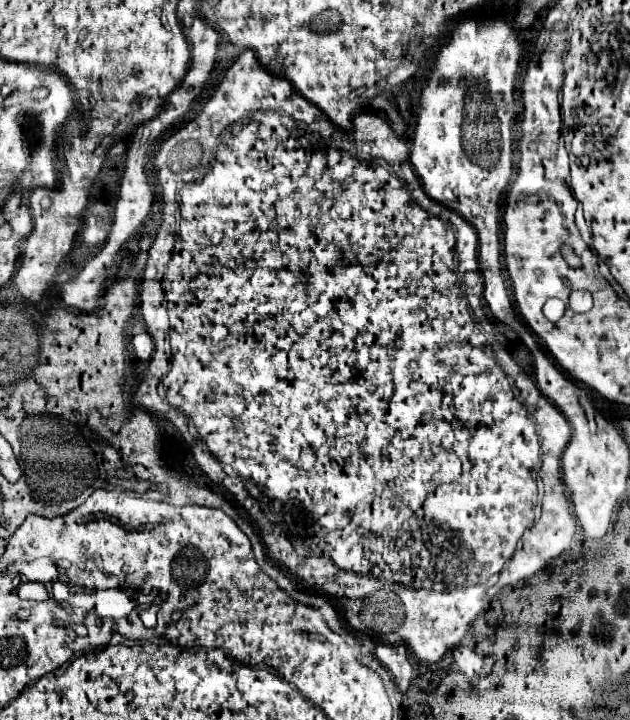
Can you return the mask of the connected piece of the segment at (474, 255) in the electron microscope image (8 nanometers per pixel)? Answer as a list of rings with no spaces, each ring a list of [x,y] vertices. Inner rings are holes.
[[[456,213],[452,215],[452,225],[456,227],[458,273],[478,271],[478,233],[476,229]]]

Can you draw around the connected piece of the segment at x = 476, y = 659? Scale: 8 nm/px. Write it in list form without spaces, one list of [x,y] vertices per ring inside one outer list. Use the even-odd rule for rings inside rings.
[[[460,645],[460,647],[456,647],[452,651],[452,655],[454,655],[454,661],[458,665],[458,671],[464,673],[466,677],[474,677],[474,675],[480,673],[480,669],[482,669],[482,657],[474,649]]]

